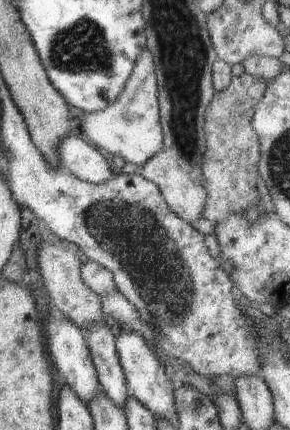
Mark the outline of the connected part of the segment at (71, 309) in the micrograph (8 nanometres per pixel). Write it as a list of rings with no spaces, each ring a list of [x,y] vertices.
[[[38,238],[37,268],[42,284],[47,290],[50,303],[55,312],[74,322],[81,330],[89,323],[105,323],[105,315],[98,294],[95,294],[83,281],[80,275],[81,261],[77,254],[67,249],[64,241],[52,243]]]

